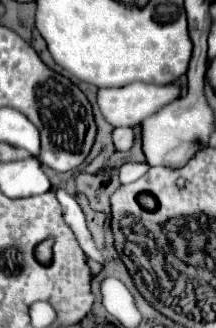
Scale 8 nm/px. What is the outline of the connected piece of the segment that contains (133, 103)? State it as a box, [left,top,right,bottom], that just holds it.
[97,82,179,126]

